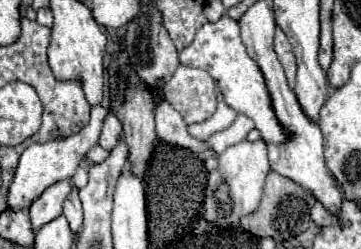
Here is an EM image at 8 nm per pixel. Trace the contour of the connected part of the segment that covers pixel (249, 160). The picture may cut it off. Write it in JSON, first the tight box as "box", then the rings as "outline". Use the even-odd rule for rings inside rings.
{"box":[204,139,270,227],"outline":[[[262,139],[240,141],[238,145],[228,147],[218,157],[218,167],[208,175],[206,199],[204,199],[204,217],[216,225],[224,223],[228,227],[228,225],[234,225],[240,217],[256,211],[268,171],[270,171],[268,147]]]}

